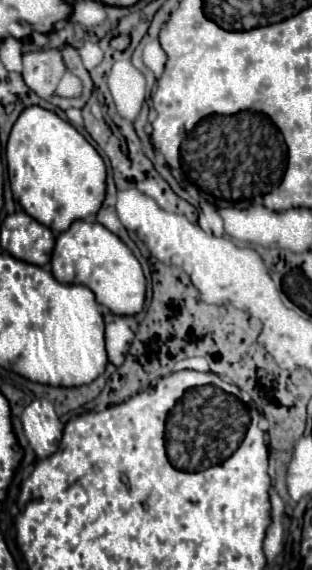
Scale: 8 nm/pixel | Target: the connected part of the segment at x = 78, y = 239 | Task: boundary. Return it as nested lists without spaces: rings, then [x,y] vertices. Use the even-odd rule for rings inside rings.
[[[76,220],[76,222],[72,222],[72,226],[66,232],[58,234],[56,236],[56,248],[52,252],[50,266],[52,266],[52,274],[56,276],[58,282],[62,282],[62,284],[82,284],[82,286],[88,286],[96,294],[96,300],[100,304],[104,304],[106,308],[110,308],[110,312],[114,312],[114,314],[134,316],[144,306],[146,278],[144,278],[144,272],[142,272],[140,262],[136,260],[136,256],[132,254],[132,250],[116,234],[112,234],[106,226],[102,226],[98,222]]]

